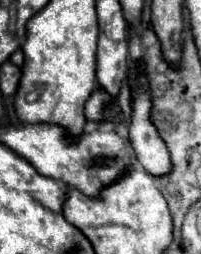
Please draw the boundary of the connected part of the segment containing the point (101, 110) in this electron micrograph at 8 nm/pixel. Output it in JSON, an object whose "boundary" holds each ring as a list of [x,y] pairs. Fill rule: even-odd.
{"boundary":[[[103,88],[93,90],[93,94],[85,102],[85,118],[89,122],[97,122],[97,124],[109,122],[113,126],[117,126],[117,124],[121,124],[125,120],[123,114],[121,114],[117,98],[107,94]]]}

